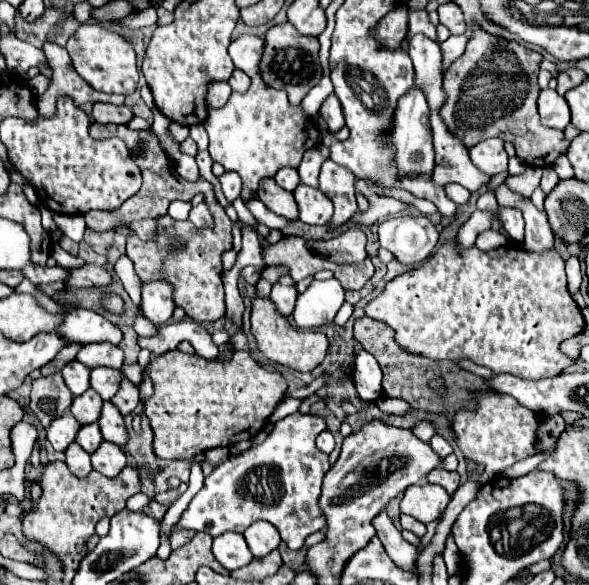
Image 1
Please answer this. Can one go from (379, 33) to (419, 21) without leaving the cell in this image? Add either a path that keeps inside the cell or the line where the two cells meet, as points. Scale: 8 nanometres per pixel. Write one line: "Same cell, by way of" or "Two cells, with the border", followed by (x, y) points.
Two cells, with the border (401, 48), (401, 43), (403, 42), (403, 39), (407, 36), (408, 33), (410, 12)

